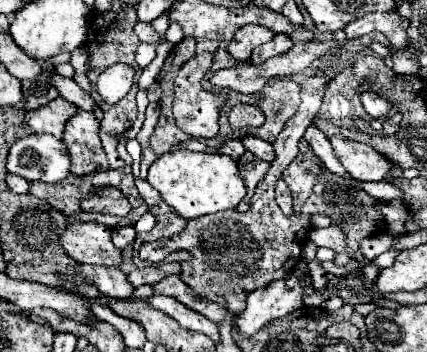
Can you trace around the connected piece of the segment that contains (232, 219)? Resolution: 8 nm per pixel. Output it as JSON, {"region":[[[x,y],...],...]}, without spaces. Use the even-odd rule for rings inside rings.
{"region":[[[313,74],[301,82],[301,106],[297,108],[293,118],[285,122],[283,132],[277,136],[275,144],[277,146],[283,144],[283,146],[277,148],[277,158],[271,162],[271,168],[265,174],[265,178],[257,184],[257,190],[251,198],[251,208],[245,214],[237,214],[237,210],[225,210],[217,214],[205,214],[197,220],[189,220],[185,230],[173,238],[143,244],[138,257],[141,260],[149,259],[152,263],[160,263],[173,250],[179,248],[189,250],[193,254],[193,260],[185,264],[185,272],[181,272],[181,280],[189,288],[193,288],[193,292],[197,292],[199,296],[221,304],[233,314],[245,308],[245,300],[249,292],[269,286],[273,280],[281,280],[281,276],[287,276],[301,260],[301,248],[311,224],[309,224],[309,216],[305,214],[285,216],[281,212],[279,204],[275,202],[275,182],[281,178],[281,172],[297,156],[299,152],[297,144],[303,138],[305,128],[313,122],[313,116],[321,108],[329,80],[331,76],[327,74]]]}

